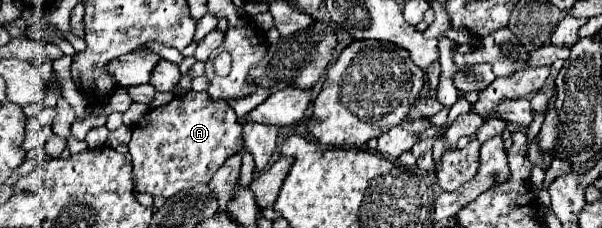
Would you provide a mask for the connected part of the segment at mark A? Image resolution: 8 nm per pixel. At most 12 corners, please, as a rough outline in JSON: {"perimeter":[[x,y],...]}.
{"perimeter":[[186,92],[128,142],[136,192],[170,198],[242,150],[224,100]]}

